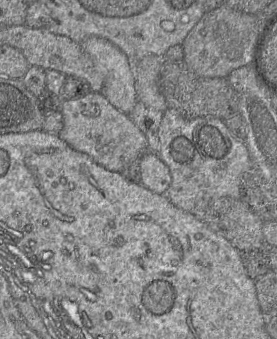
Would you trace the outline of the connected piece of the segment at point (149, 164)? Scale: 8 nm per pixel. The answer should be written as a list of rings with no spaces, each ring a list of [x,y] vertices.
[[[147,151],[139,158],[141,184],[150,191],[166,195],[171,184],[171,174],[167,165],[157,153]]]

